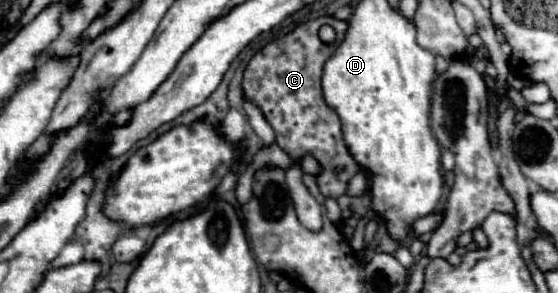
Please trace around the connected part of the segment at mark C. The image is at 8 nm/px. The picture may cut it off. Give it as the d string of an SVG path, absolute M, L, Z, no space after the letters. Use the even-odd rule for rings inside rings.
M321 16L317 20L309 20L297 26L293 32L283 36L281 52L257 52L245 68L243 74L243 94L245 100L253 102L271 124L277 136L277 144L283 152L289 154L291 160L301 160L305 154L311 154L321 164L321 172L317 174L317 184L323 196L339 198L345 194L347 182L359 172L357 162L349 154L343 136L341 136L341 122L333 108L329 108L321 94L321 74L327 58L335 52L335 48L345 38L349 24L337 20L333 16ZM329 24L337 32L337 40L333 44L323 44L317 36L319 28ZM341 166L343 172L335 172Z

